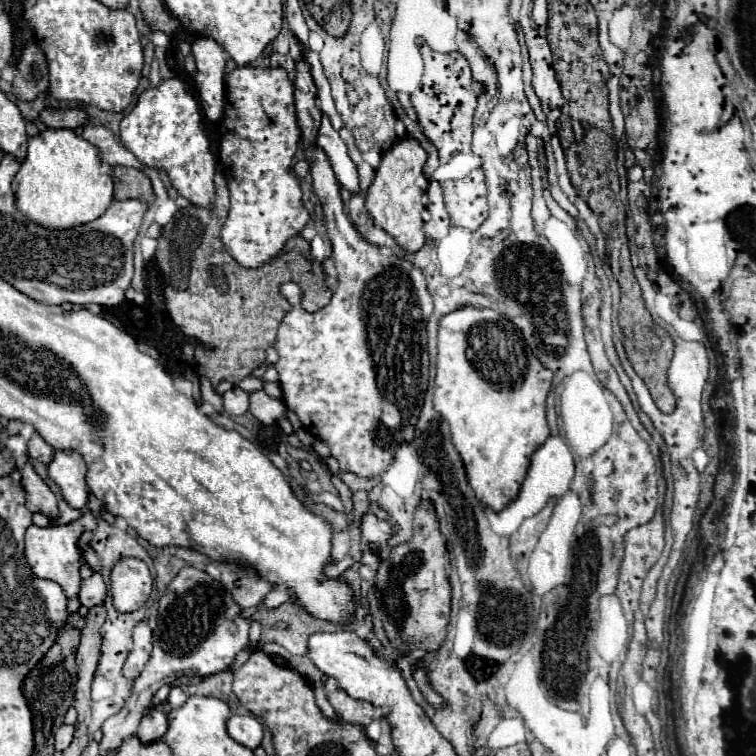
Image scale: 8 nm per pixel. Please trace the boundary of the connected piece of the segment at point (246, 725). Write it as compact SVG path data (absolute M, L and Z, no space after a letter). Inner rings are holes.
M231 715L227 721L227 731L237 743L249 749L257 749L263 739L263 725L255 715Z

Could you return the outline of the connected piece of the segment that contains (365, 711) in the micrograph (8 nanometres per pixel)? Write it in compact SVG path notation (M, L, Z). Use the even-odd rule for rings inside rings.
M331 677L325 681L325 695L327 695L329 703L333 705L333 709L337 711L337 715L341 717L341 721L361 725L361 727L369 727L369 723L373 721L375 707L367 701L359 701L359 699L349 697L337 685L337 681L331 679Z

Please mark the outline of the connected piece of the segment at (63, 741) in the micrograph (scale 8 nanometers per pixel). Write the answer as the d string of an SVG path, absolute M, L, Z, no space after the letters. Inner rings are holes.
M61 725L57 729L57 733L55 733L55 749L57 751L67 749L69 743L71 743L71 739L73 739L73 727L71 725Z

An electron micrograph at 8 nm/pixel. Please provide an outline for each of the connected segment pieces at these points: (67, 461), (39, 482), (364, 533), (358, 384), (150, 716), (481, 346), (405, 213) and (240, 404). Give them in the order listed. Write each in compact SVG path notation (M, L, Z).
M55 449L53 461L47 465L47 473L57 483L57 487L63 493L63 499L71 507L83 509L87 505L87 483L85 483L87 465L81 455L69 449L67 451Z
M25 461L19 469L21 483L25 489L27 507L33 513L45 513L49 517L57 515L57 497L51 493L51 489L45 485L45 481L35 473L29 461Z
M373 513L361 515L359 529L361 529L361 539L365 543L373 543L373 545L383 545L393 535L393 527L387 521L377 519Z
M301 57L295 79L297 119L307 147L305 159L311 163L313 191L321 201L327 235L333 243L339 285L327 307L309 313L301 305L293 305L283 317L275 341L279 353L275 369L285 405L299 415L307 433L327 441L331 457L339 461L341 471L379 477L393 463L395 449L413 439L427 389L425 325L433 311L433 301L423 273L413 263L399 257L383 257L375 245L359 237L343 213L335 173L327 155L315 145L321 123L315 95L317 89L309 65Z
M159 705L159 707L155 707L155 709L151 709L151 711L147 711L143 715L143 719L141 719L141 723L139 723L137 731L135 731L137 739L141 739L141 743L149 745L149 743L159 741L165 735L165 731L167 731L165 713L167 713L167 707Z
M463 307L463 309L457 309L449 315L445 315L441 319L441 325L439 325L439 353L437 353L437 377L435 377L435 393L433 393L433 405L435 409L440 413L440 431L443 437L442 449L445 451L447 459L450 462L454 462L460 458L465 464L465 471L467 471L467 479L469 479L469 485L475 493L475 497L489 509L493 509L495 513L505 509L519 493L519 487L525 479L525 473L529 469L529 459L533 455L533 451L545 443L545 439L549 437L549 427L547 427L547 419L545 419L545 399L547 399L547 393L551 389L551 379L553 379L553 373L549 369L545 369L537 357L531 353L529 345L525 343L521 331L509 321L505 319L503 315L499 315L497 311L493 309L475 309L475 307Z
M407 137L393 145L391 151L387 151L381 159L381 167L375 173L375 181L367 191L365 209L369 211L373 225L387 231L399 247L403 247L407 253L417 253L425 245L425 233L423 233L423 219L421 211L423 207L423 191L417 187L417 177L423 173L423 165L427 161L425 149L419 145L419 141Z
M233 387L223 393L223 407L229 415L243 415L249 409L249 395L243 389Z

